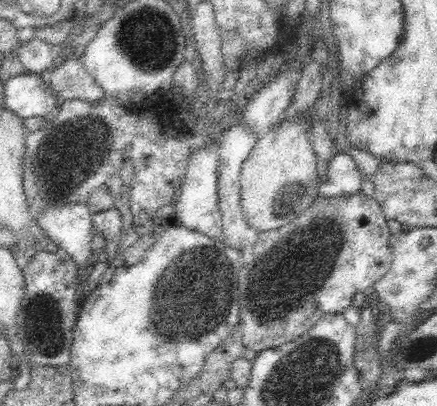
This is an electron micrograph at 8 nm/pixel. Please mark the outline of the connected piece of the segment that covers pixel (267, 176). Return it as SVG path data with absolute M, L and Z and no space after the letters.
M305 115L300 118L289 118L281 124L275 124L258 136L257 144L243 161L240 172L240 196L241 208L244 221L249 228L257 232L277 230L284 224L289 224L295 217L299 216L305 208L319 198L318 184L322 178L317 168L317 156L308 137L310 129Z

